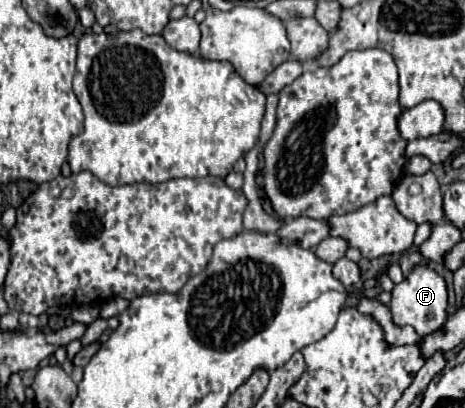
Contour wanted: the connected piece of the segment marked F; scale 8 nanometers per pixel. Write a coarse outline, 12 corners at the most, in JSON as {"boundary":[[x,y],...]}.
{"boundary":[[417,266],[391,292],[395,326],[431,334],[447,316],[445,280]]}

